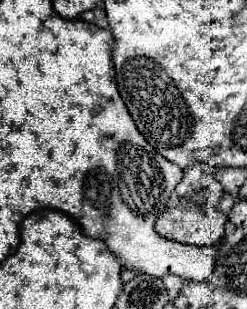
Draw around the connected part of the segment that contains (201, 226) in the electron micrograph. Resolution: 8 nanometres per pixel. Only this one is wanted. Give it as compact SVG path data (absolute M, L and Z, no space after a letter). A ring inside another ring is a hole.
M187 198L175 206L167 208L155 222L159 236L191 246L211 246L223 236L227 216L221 210L207 210L191 204Z

